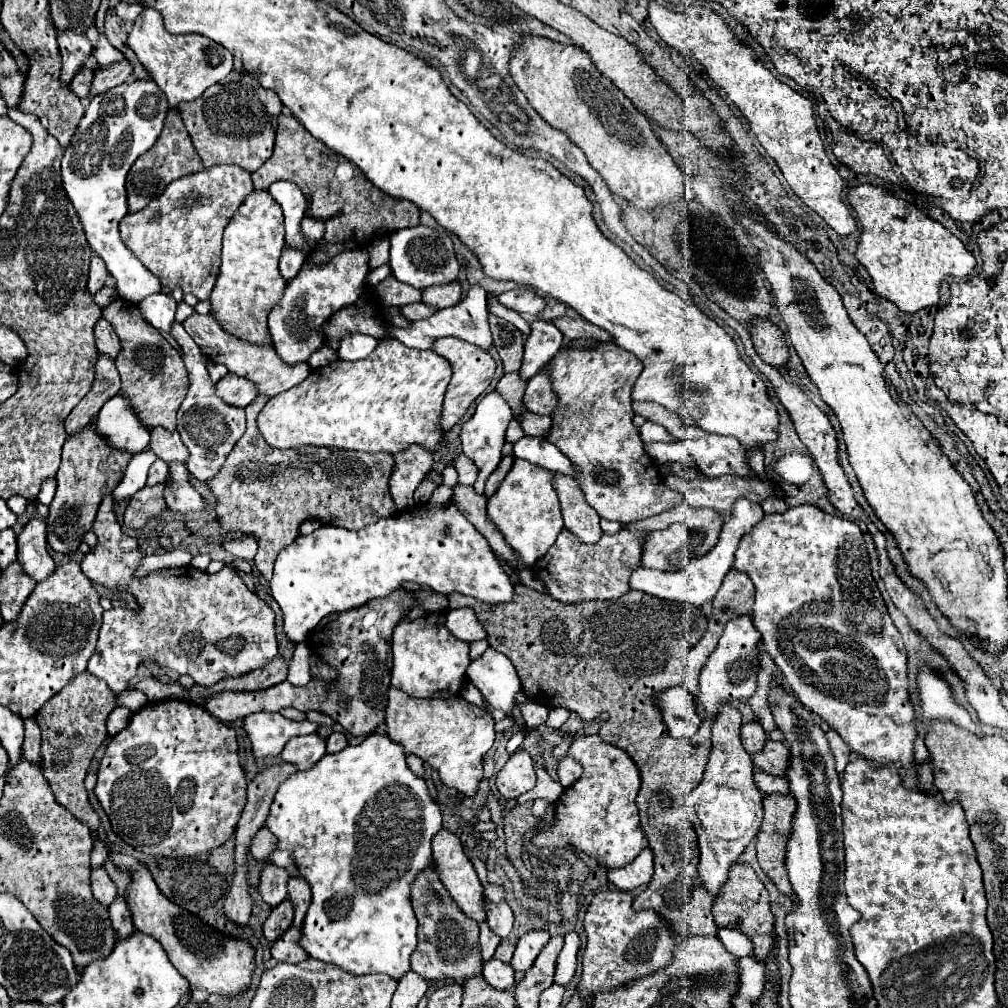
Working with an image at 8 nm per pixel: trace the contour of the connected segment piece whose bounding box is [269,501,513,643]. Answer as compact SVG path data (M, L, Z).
M449 501L441 507L425 509L421 505L397 513L393 517L381 519L365 529L349 531L343 527L323 525L311 535L299 535L291 545L287 545L275 561L273 579L269 581L271 595L279 603L285 619L285 633L291 637L291 641L301 643L305 639L305 633L311 631L325 615L333 611L345 611L353 607L361 607L365 601L373 597L389 595L393 589L401 587L403 583L419 583L429 585L437 593L461 593L475 597L483 603L503 603L513 597L513 585L509 583L509 577L505 571L501 571L501 565L491 551L489 543L485 543L485 537L477 533L477 529L457 511L457 507Z

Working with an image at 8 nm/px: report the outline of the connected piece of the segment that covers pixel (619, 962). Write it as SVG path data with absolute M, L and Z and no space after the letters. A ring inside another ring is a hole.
M603 891L593 897L585 915L587 947L579 987L593 993L613 989L671 963L673 943L681 937L667 931L667 923L655 911L635 913L631 901L631 895L625 891Z

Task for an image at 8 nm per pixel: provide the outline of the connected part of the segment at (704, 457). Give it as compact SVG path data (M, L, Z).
M685 427L681 441L687 445L693 455L695 465L709 477L735 473L735 475L753 475L745 461L745 451L733 437L713 435L699 427Z

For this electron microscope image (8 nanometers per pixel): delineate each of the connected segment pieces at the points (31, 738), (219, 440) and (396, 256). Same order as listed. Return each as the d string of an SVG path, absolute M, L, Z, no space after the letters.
M35 719L25 721L25 743L23 743L23 755L29 763L41 767L41 735Z
M173 323L173 339L183 349L183 361L185 361L185 367L189 371L189 381L191 381L187 397L181 403L179 413L177 413L177 431L179 431L185 447L189 449L189 459L185 465L197 481L209 481L219 473L227 455L231 453L235 443L243 437L243 433L245 433L245 409L227 405L227 403L223 403L223 399L219 399L215 395L215 383L209 379L209 373L201 361L201 349L185 333L183 325Z
M417 225L417 227L407 227L399 229L391 235L391 261L389 261L393 275L415 287L415 289L425 289L431 285L443 285L451 283L457 279L459 273L459 261L453 251L453 243L447 233L439 233L431 227Z

